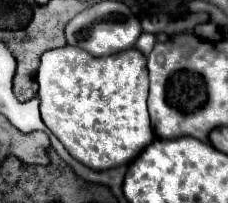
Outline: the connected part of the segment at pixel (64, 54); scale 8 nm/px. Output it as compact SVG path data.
M60 47L50 49L42 55L42 63L38 69L38 97L40 97L40 113L44 125L62 141L66 151L80 161L82 165L106 171L120 165L128 165L142 153L146 145L152 143L154 133L150 125L150 116L146 99L149 94L149 75L146 69L146 57L138 49L128 49L124 53L116 53L112 57L92 57L80 47Z

